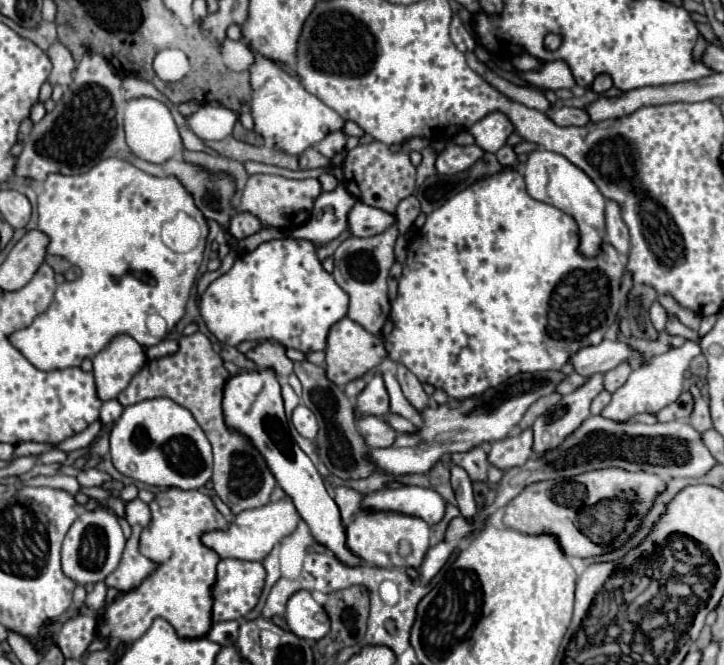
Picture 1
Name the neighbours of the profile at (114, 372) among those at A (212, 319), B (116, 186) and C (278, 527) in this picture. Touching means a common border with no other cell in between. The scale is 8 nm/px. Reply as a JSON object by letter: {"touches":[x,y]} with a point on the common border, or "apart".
{"A":"apart","B":{"touches":[116,336]},"C":"apart"}

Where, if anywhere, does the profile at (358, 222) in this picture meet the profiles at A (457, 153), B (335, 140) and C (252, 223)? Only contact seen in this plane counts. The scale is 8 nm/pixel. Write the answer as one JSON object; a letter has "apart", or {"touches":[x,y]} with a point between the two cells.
{"A":"apart","B":"apart","C":"apart"}

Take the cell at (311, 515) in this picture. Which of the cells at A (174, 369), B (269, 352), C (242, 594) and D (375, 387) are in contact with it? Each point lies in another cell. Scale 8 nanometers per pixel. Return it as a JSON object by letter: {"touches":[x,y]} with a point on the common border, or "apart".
{"A":{"touches":[243,435]},"B":{"touches":[273,370]},"C":"apart","D":"apart"}

